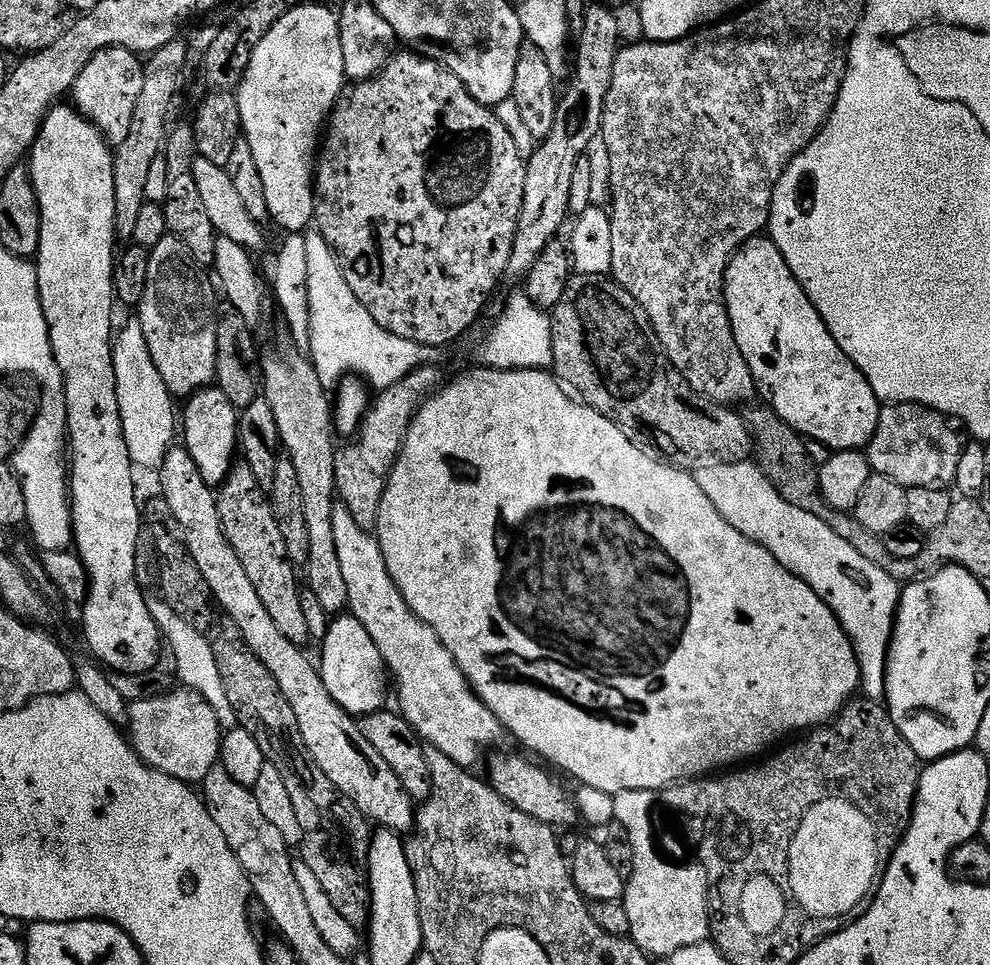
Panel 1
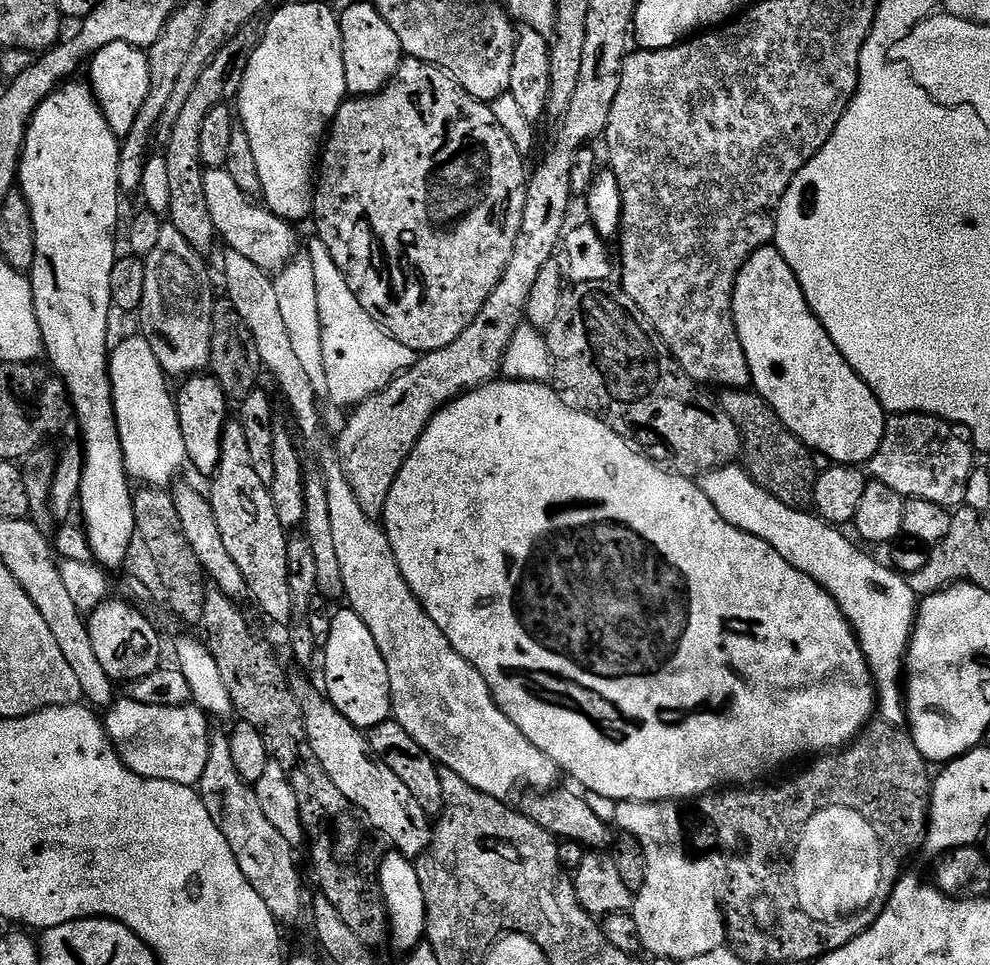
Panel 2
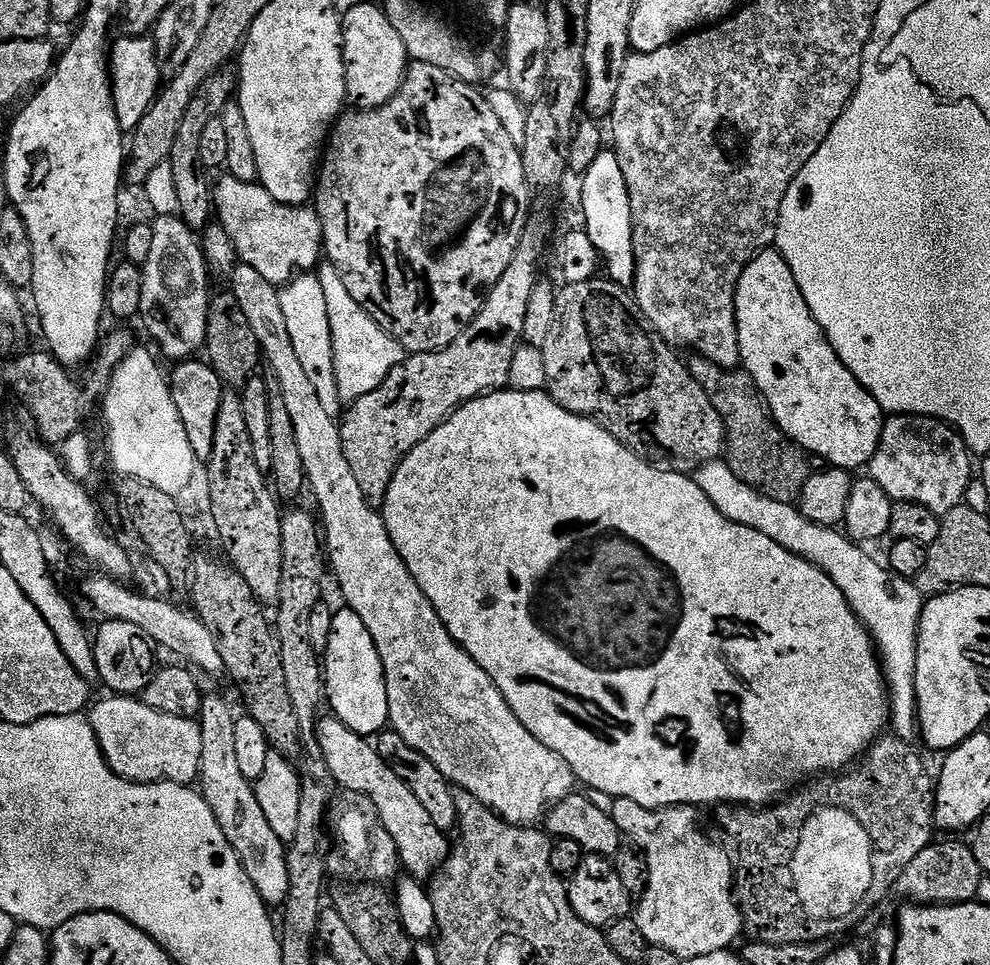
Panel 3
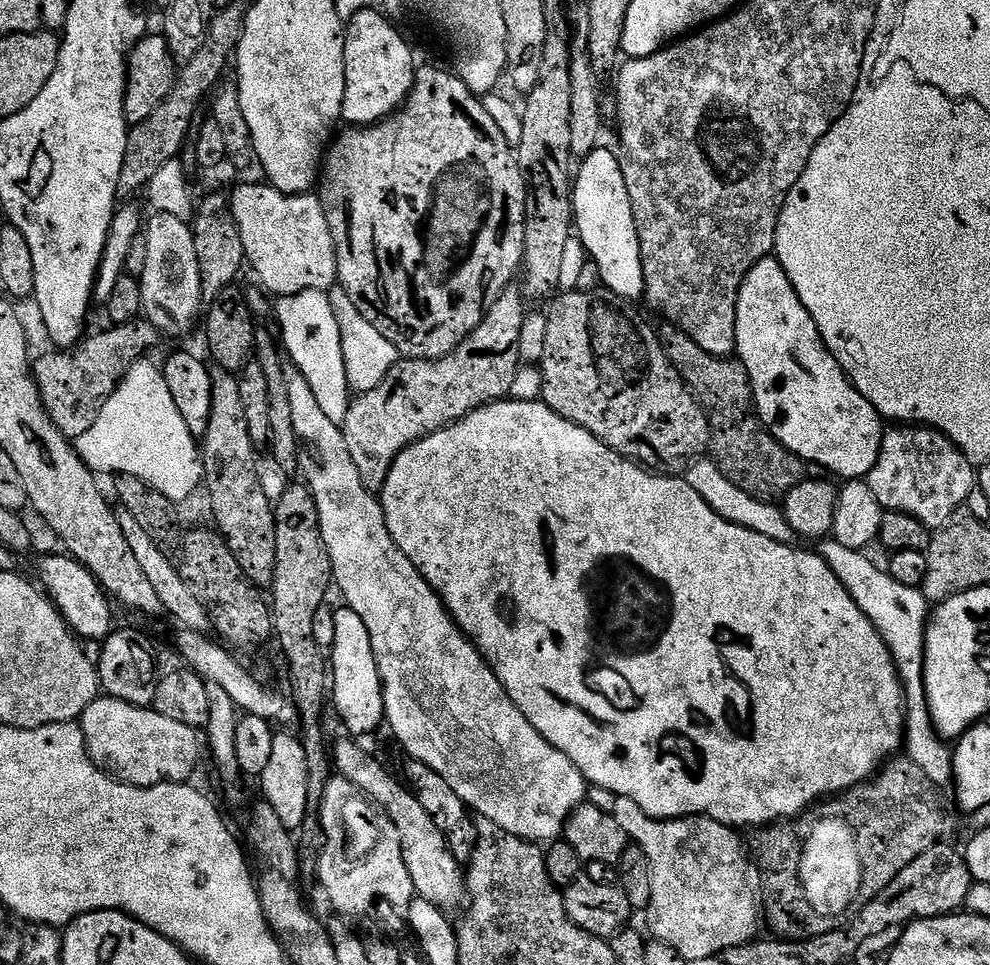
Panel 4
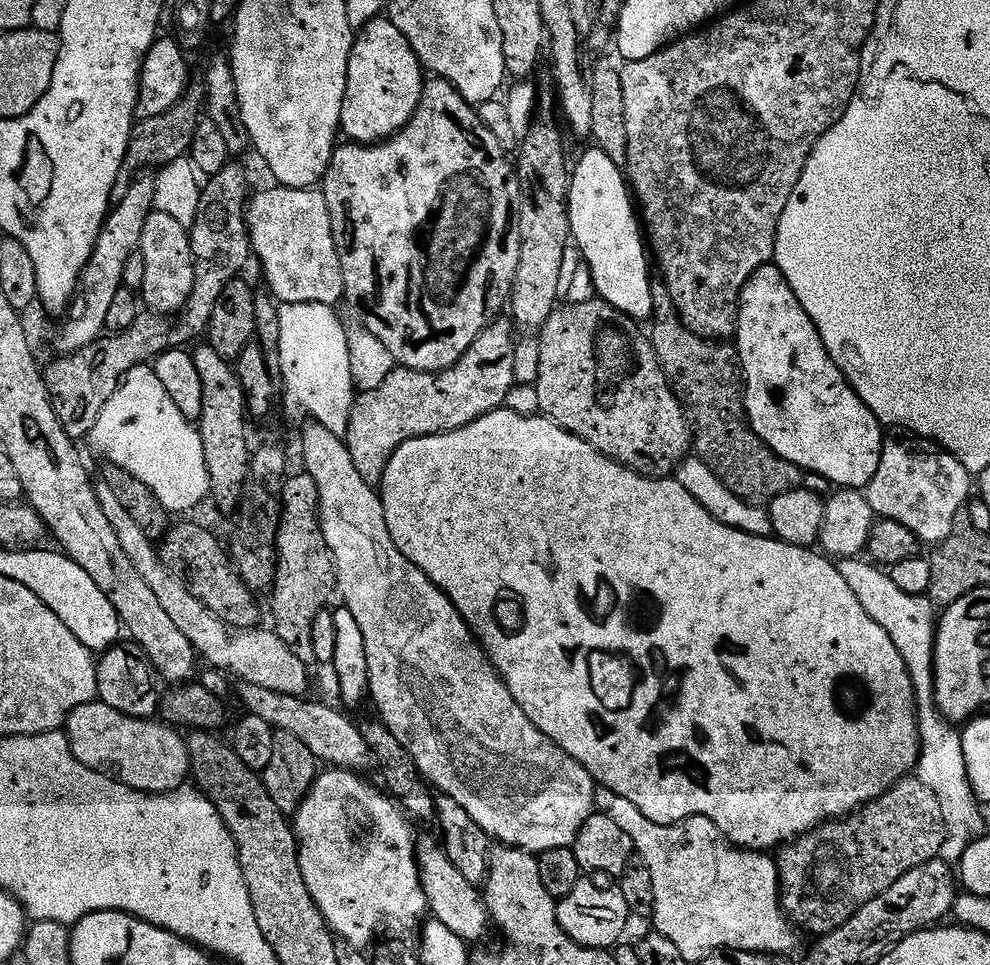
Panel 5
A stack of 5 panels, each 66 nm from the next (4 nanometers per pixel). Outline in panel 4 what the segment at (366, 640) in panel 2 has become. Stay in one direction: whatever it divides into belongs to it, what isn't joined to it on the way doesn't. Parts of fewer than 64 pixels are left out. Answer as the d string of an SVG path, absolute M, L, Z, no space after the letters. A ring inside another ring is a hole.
M346 606L334 610L334 646L330 653L330 678L332 681L332 706L351 737L361 738L376 731L384 724L385 698L378 674L377 660L370 646L369 630L362 618Z

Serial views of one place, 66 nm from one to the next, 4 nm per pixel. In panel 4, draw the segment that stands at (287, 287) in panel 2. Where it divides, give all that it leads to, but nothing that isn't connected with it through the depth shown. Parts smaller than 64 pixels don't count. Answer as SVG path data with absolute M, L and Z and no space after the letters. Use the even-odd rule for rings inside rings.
M303 292L290 297L292 304L292 360L291 367L299 370L310 382L318 406L330 417L330 422L343 425L350 403L350 389L346 382L346 362L342 358L342 334L338 334L338 318L334 318L328 292Z

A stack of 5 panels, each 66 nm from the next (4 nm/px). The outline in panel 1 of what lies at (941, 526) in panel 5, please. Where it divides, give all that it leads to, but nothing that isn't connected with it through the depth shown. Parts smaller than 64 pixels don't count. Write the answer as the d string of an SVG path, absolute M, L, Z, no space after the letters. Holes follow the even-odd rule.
M884 404L878 418L878 430L874 430L874 438L868 444L866 455L873 473L885 476L898 482L907 490L909 488L942 488L951 489L958 474L958 460L962 458L966 440L961 429L949 417L938 410L927 408L921 404Z

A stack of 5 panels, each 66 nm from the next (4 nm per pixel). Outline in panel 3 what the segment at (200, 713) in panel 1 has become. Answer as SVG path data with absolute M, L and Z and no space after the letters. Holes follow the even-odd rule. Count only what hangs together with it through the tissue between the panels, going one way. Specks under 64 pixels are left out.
M108 694L105 697L105 700L100 700L97 704L95 701L91 705L90 719L104 760L115 776L135 784L187 785L191 785L199 777L202 762L202 730L196 720L178 718L174 714L162 714L146 706L143 699L136 696Z

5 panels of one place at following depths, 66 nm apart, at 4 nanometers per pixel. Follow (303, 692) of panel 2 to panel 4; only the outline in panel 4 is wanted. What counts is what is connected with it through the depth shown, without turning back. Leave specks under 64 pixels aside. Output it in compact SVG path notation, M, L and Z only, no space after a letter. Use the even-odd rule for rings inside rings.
M345 739L334 748L335 771L339 779L354 782L354 786L358 786L358 790L362 790L388 815L390 822L394 822L402 838L402 856L406 858L406 871L410 873L410 882L414 882L416 896L448 914L452 914L455 908L463 909L466 904L466 872L454 854L450 854L442 830L434 826L415 792L405 787L397 777L396 781L374 757L367 756L356 745L359 743L355 739Z

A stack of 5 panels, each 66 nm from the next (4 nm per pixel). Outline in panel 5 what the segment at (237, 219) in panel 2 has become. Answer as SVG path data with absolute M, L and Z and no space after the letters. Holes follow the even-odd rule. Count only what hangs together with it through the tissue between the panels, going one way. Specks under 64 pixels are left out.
M271 186L265 192L260 192L251 197L246 205L248 213L248 236L252 240L252 250L255 259L260 259L260 264L264 267L264 276L268 279L267 287L270 289L271 295L275 297L281 305L291 306L293 304L330 304L339 305L339 300L345 299L344 279L342 278L342 262L338 258L338 246L334 242L334 230L330 222L330 210L326 206L326 198L323 191L316 188L281 188L279 186Z

